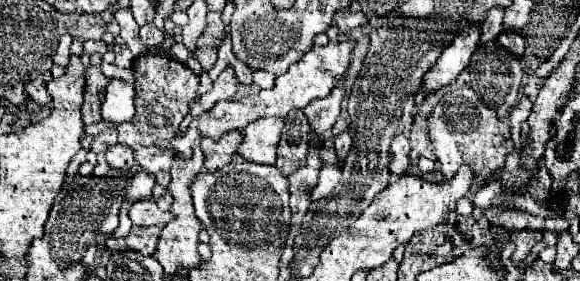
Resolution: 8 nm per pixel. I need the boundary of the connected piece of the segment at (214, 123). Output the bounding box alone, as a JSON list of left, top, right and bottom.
[156,41,354,163]

